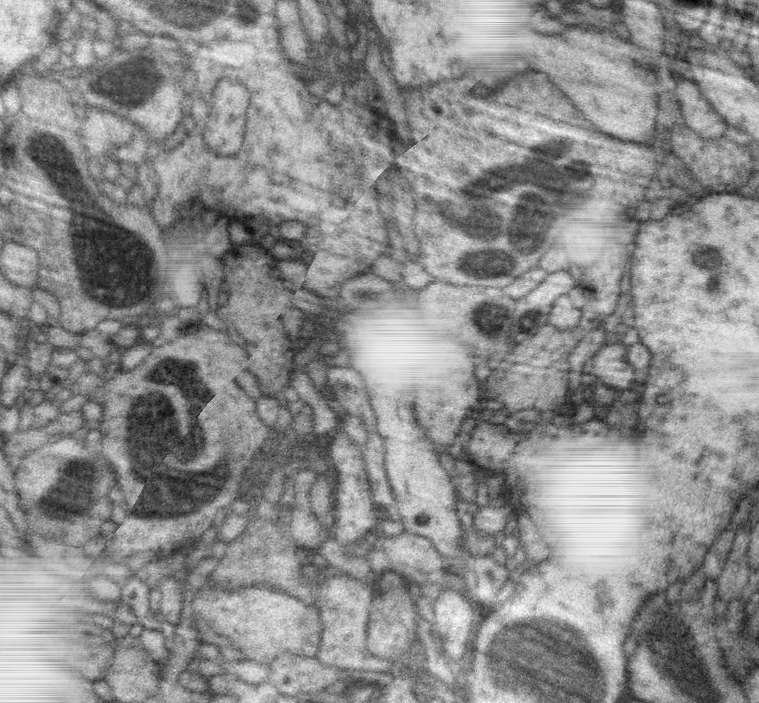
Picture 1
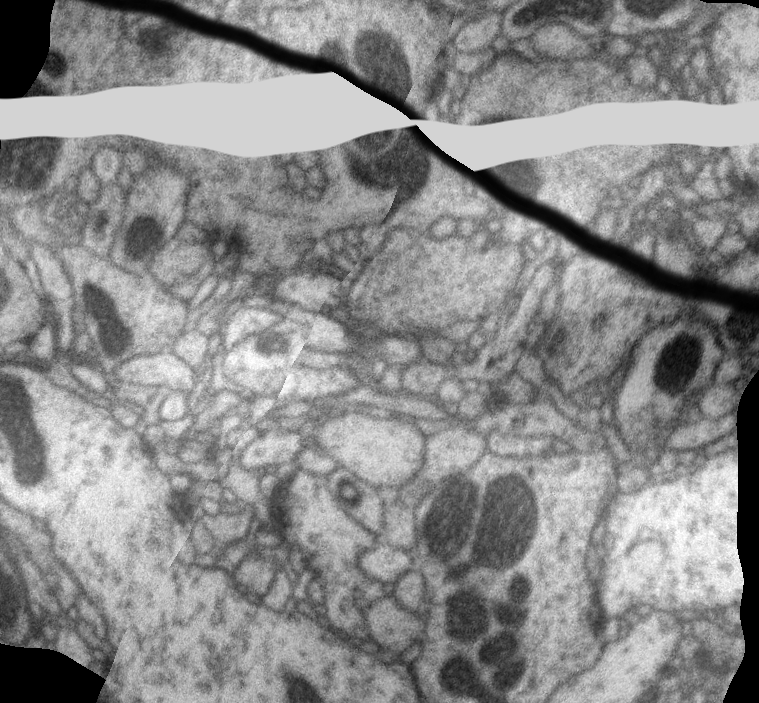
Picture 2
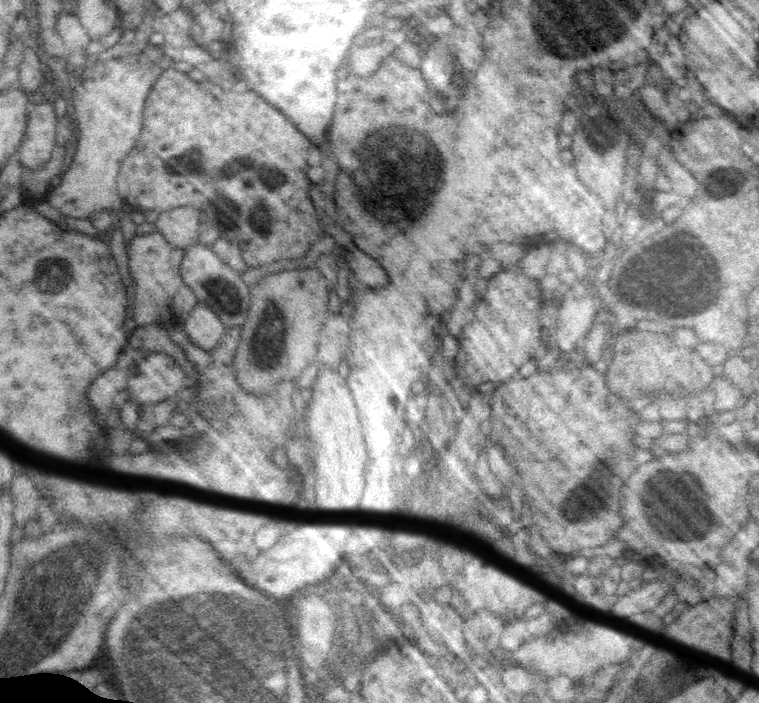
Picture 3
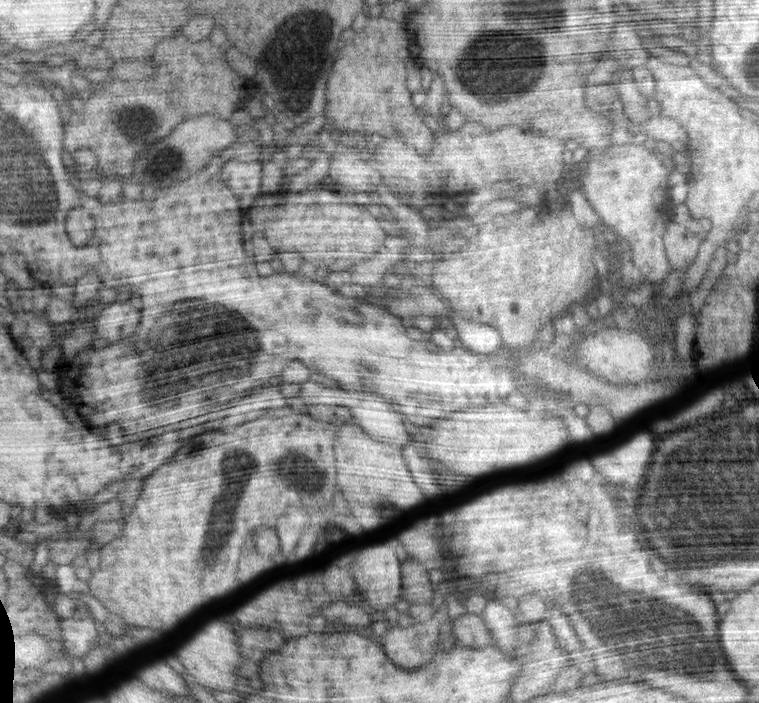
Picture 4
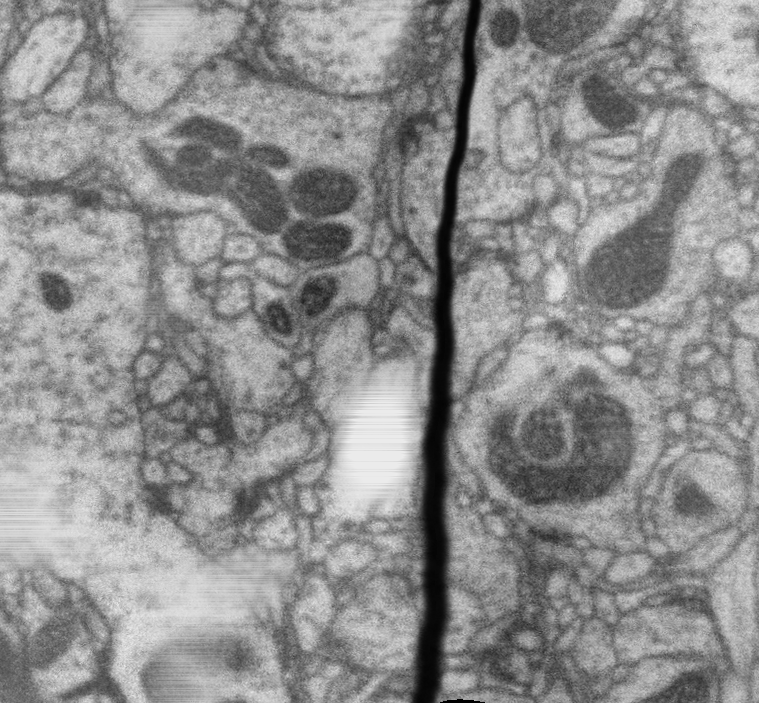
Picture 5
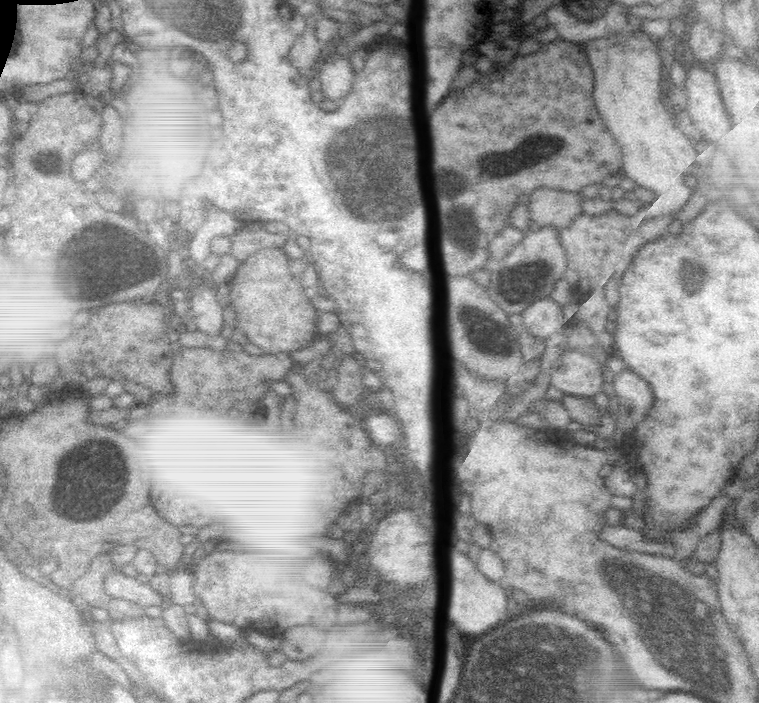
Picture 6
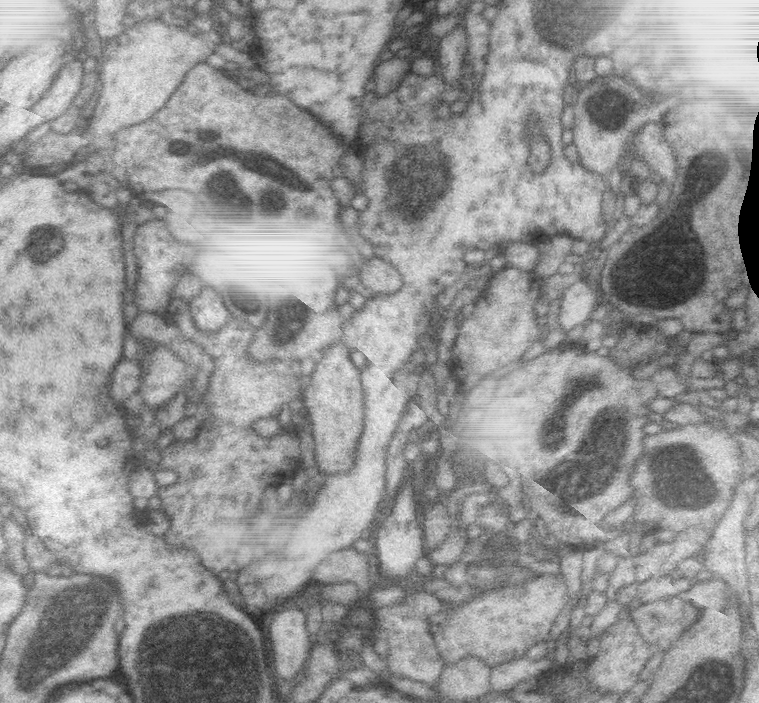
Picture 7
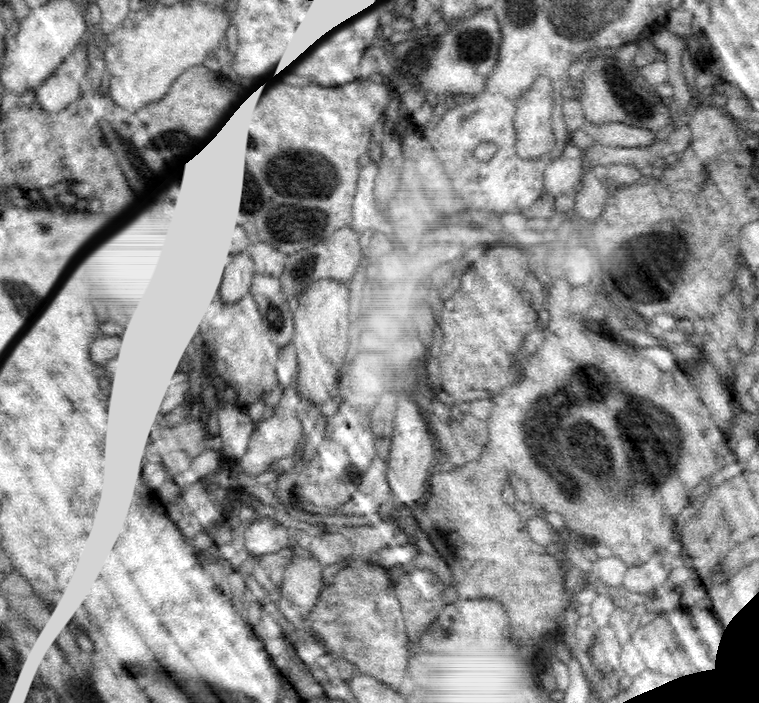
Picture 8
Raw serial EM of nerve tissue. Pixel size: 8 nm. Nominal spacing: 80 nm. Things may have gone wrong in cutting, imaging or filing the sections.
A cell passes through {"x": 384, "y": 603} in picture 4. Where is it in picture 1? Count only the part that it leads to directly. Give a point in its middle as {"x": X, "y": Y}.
{"x": 609, "y": 366}

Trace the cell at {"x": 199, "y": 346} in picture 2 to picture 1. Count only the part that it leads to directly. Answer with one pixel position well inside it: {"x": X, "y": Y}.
{"x": 415, "y": 551}

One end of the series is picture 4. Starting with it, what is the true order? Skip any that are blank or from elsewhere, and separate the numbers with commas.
4, 6, 3, 7, 1, 5, 8, 2

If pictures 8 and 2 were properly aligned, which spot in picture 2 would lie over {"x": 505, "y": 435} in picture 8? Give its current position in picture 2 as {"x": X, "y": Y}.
{"x": 355, "y": 206}

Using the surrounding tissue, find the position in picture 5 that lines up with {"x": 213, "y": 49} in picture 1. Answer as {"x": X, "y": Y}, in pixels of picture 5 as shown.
{"x": 534, "y": 78}

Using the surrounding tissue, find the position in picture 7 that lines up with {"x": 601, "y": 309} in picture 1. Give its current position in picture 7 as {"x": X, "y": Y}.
{"x": 165, "y": 300}

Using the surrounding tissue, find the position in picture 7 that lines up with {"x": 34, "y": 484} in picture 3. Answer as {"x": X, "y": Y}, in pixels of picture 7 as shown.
{"x": 50, "y": 539}

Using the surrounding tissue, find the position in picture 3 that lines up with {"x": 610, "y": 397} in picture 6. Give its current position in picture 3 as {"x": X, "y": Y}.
{"x": 119, "y": 399}

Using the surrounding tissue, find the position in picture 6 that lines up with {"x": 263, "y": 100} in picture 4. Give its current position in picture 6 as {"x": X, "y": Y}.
{"x": 144, "y": 232}

